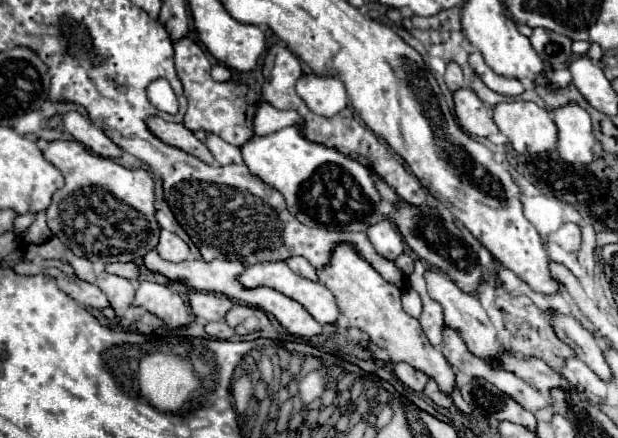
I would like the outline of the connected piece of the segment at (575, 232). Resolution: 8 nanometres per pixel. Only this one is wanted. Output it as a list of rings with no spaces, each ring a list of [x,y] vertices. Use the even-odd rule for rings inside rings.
[[[567,222],[559,230],[551,232],[549,240],[557,242],[567,252],[577,252],[581,246],[581,228],[575,222]]]

